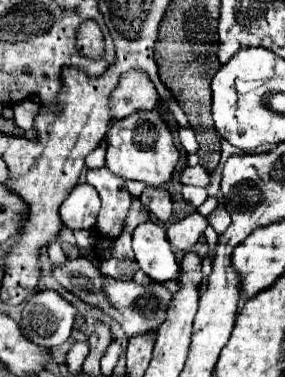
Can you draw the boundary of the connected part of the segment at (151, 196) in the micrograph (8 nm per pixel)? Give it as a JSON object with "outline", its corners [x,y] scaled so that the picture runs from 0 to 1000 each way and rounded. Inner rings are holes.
{"outline":[[[516,496],[516,501],[495,512],[488,533],[495,533],[509,549],[523,549],[530,565],[537,565],[558,586],[572,586],[572,592],[593,586],[593,576],[600,576],[600,517],[593,517],[579,501]]]}

